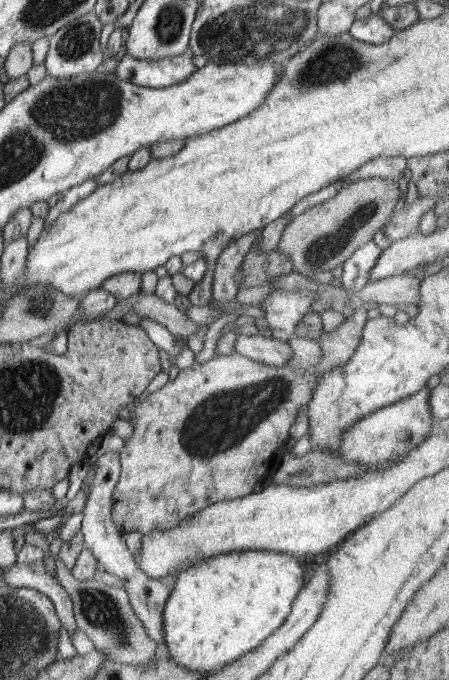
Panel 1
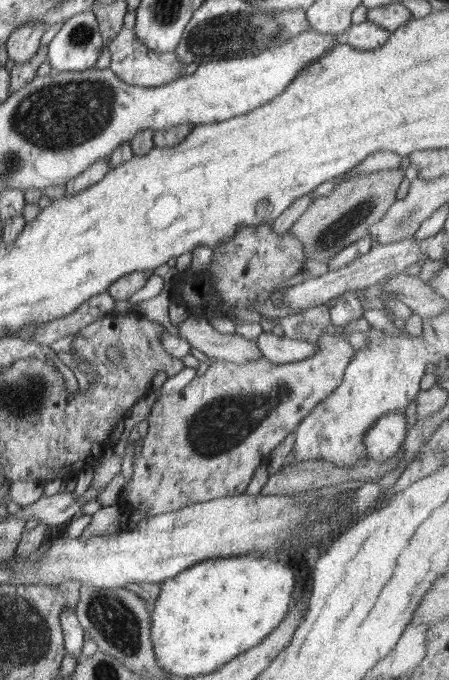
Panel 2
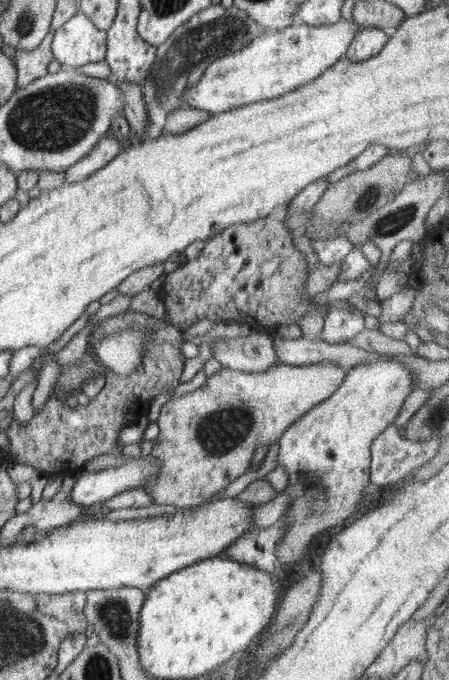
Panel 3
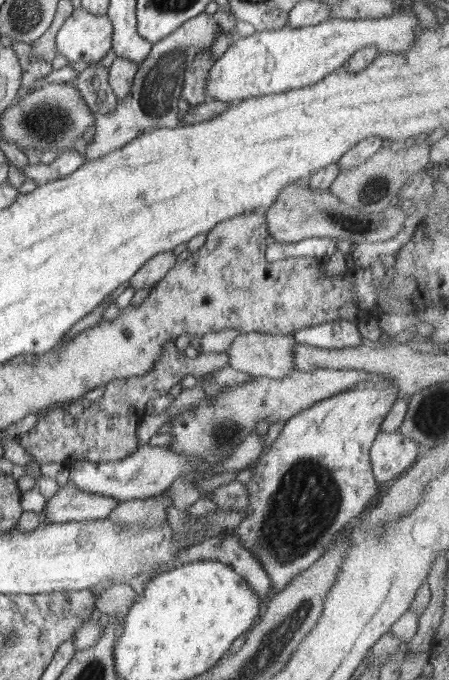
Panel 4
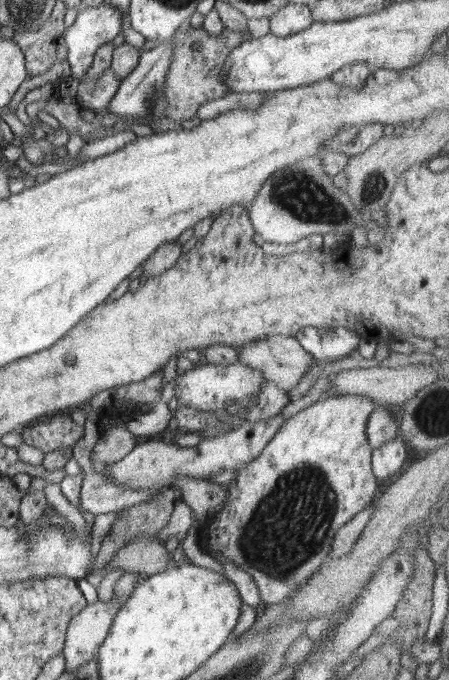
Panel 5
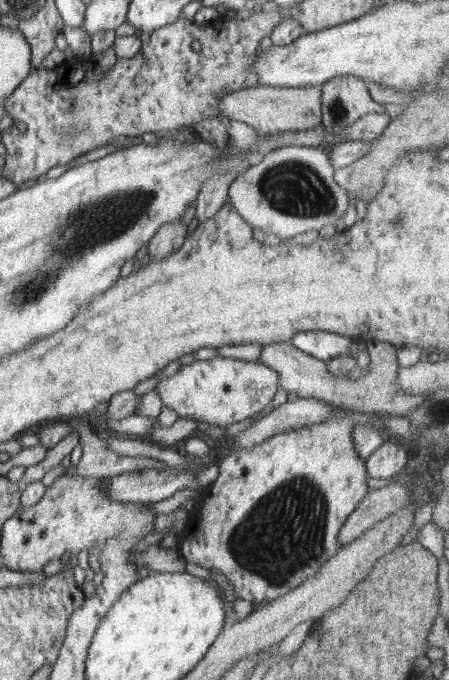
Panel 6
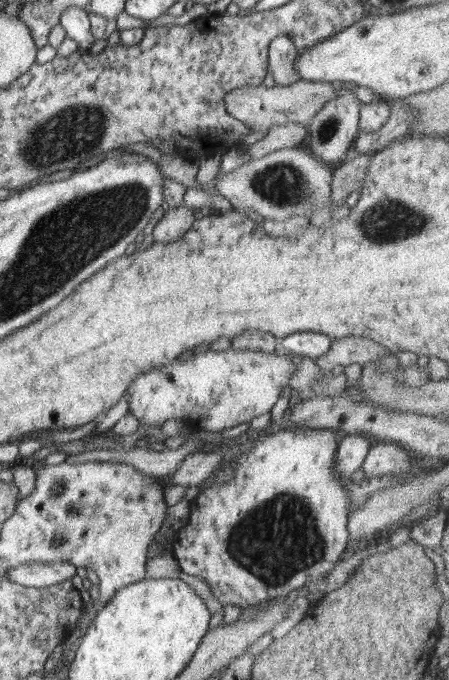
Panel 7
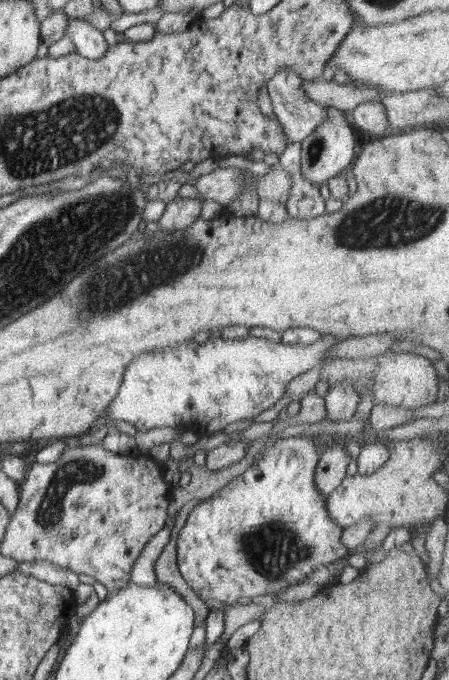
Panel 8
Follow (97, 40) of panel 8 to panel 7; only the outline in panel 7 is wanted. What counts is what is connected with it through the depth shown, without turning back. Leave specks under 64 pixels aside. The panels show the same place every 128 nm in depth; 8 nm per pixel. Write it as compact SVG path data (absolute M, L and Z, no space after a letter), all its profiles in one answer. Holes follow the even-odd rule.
M69 6L64 8L60 16L61 26L65 29L66 36L74 39L81 52L92 52L99 49L96 39L92 35L90 19L87 9Z

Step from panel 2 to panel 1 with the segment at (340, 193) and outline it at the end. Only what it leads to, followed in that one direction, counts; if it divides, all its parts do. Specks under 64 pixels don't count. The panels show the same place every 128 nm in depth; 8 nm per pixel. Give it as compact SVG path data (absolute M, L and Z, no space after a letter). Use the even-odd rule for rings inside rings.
M372 178L348 183L326 202L317 204L304 213L294 217L284 227L283 235L278 243L277 250L287 254L293 264L293 275L298 275L303 281L316 276L320 272L328 272L337 265L344 264L357 248L373 240L373 234L382 228L390 219L390 214L399 207L401 191L392 180Z

